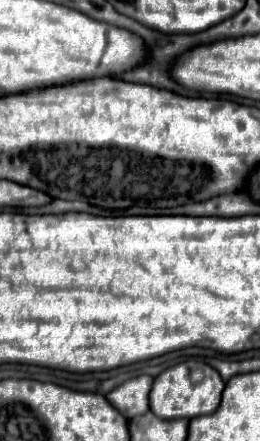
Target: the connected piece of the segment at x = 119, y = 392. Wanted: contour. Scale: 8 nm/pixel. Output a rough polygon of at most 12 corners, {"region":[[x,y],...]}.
{"region":[[138,376],[106,398],[124,418],[150,410],[152,376]]}

